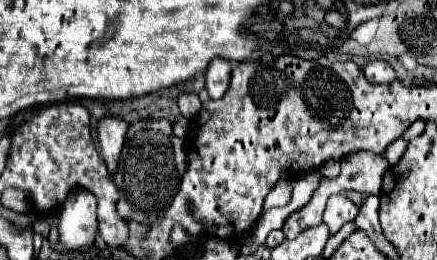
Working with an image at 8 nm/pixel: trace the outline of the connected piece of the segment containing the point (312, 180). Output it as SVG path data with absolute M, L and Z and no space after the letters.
M312 171L312 173L308 173L302 179L296 179L292 183L292 187L294 187L292 189L292 199L288 201L288 205L284 205L284 209L288 211L288 215L294 213L294 211L298 211L298 209L302 209L310 201L314 189L320 185L320 177L322 177L320 171Z

